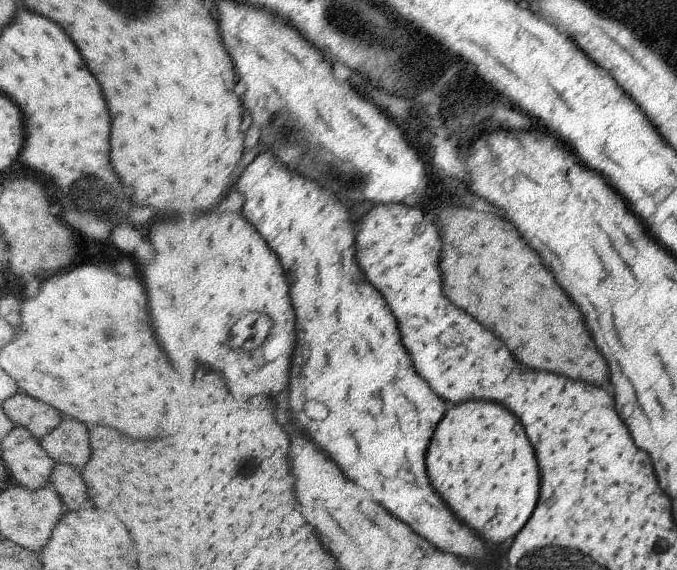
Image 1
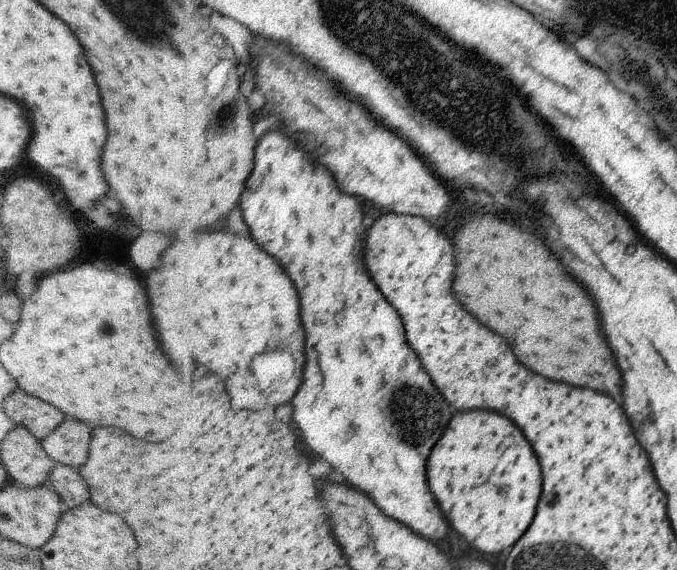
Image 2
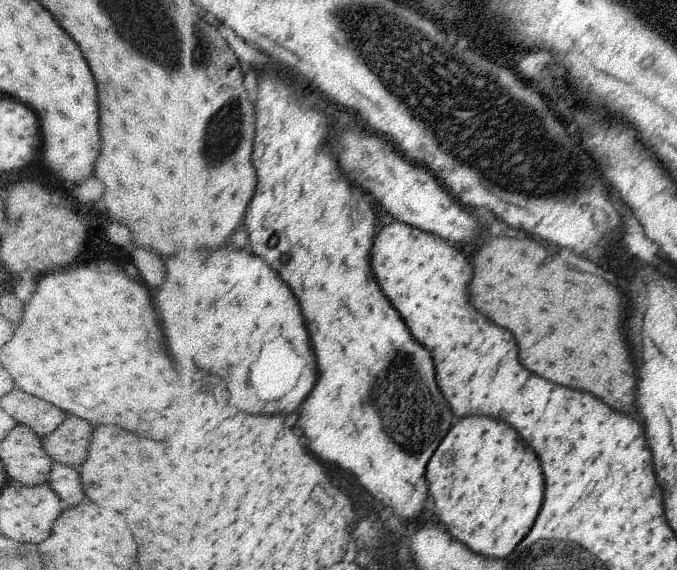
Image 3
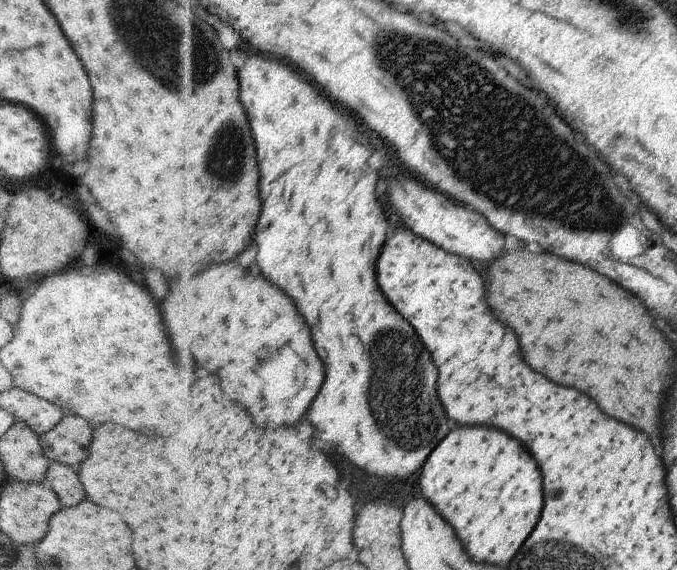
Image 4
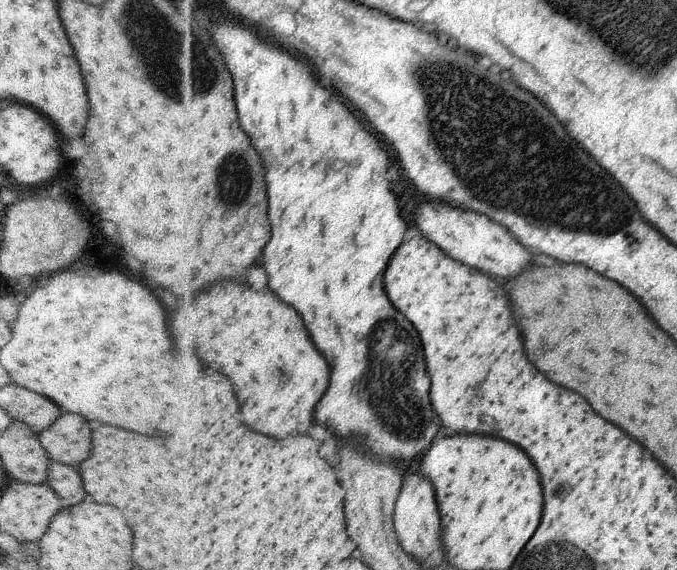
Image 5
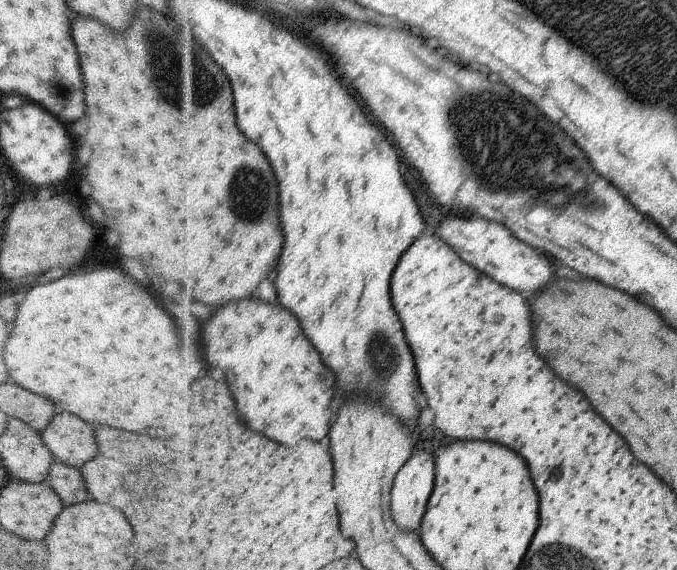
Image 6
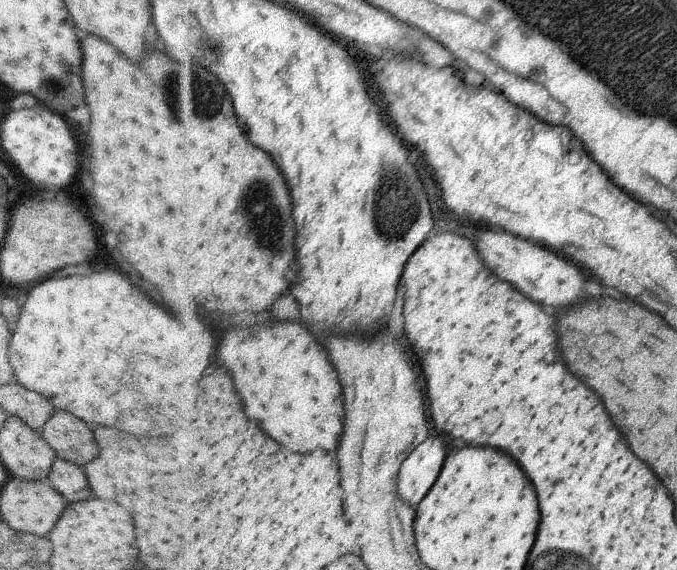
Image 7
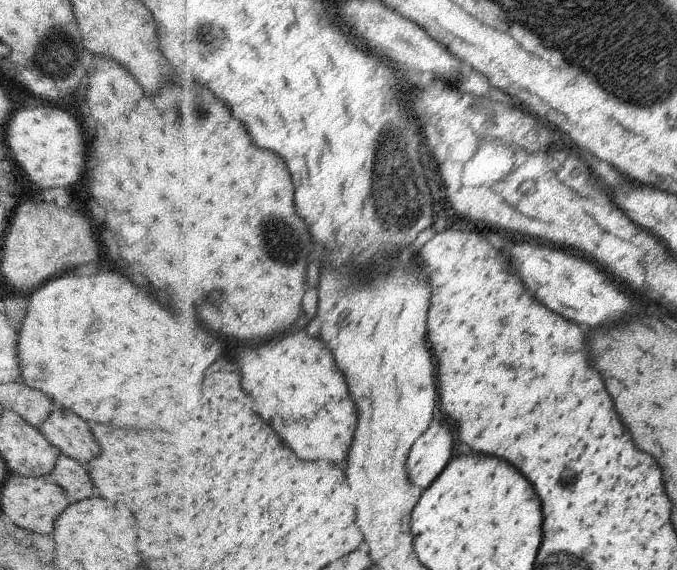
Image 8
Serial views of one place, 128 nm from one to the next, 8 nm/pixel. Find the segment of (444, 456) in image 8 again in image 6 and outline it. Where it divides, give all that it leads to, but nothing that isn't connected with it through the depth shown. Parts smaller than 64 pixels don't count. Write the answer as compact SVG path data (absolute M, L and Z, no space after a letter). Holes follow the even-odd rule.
M422 452L406 464L398 484L394 486L394 520L400 528L418 532L424 524L430 494L436 486L436 464L434 454Z

